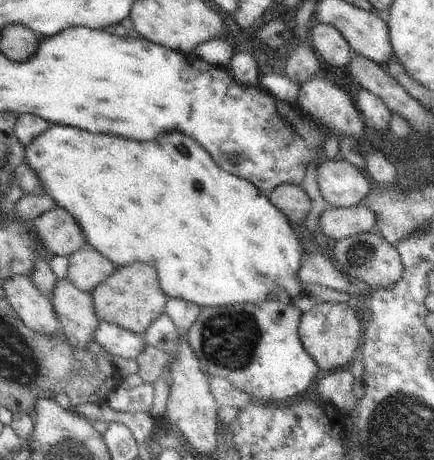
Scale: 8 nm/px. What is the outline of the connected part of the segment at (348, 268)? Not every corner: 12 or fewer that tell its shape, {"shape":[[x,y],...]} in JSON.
{"shape":[[370,231],[334,244],[338,269],[368,290],[403,275],[397,250]]}

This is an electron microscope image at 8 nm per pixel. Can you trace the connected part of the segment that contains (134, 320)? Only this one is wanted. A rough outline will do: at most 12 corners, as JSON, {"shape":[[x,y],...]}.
{"shape":[[117,268],[91,293],[101,321],[141,335],[169,299],[156,268]]}

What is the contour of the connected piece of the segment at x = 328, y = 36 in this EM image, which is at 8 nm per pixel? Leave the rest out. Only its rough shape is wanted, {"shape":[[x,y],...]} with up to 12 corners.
{"shape":[[332,24],[310,30],[310,43],[330,66],[347,66],[350,45]]}

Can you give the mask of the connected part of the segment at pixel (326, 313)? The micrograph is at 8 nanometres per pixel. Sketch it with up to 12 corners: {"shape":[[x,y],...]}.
{"shape":[[347,303],[308,305],[299,335],[321,375],[359,356],[361,316]]}

